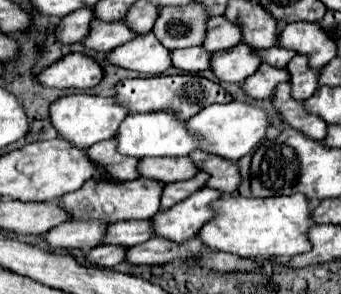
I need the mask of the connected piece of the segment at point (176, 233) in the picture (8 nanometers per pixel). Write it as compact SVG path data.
M203 188L197 194L191 194L183 202L171 206L169 210L161 210L151 218L151 228L157 238L165 238L171 242L187 242L193 238L209 218L213 218L213 210L209 204L221 198L217 190Z

